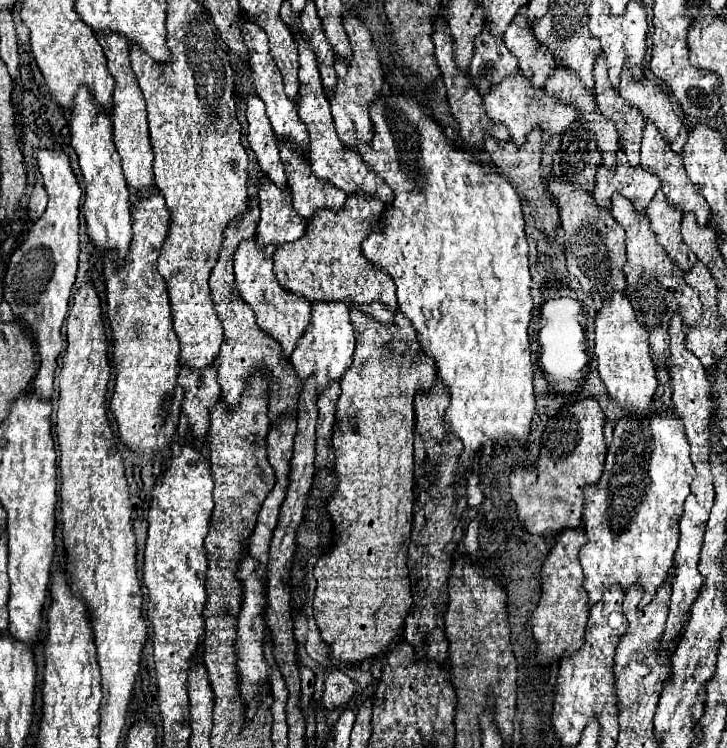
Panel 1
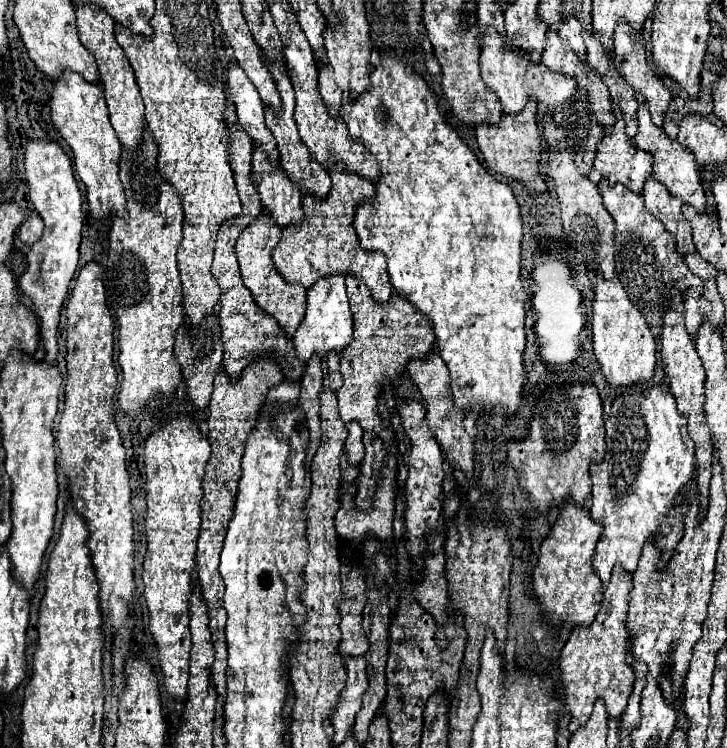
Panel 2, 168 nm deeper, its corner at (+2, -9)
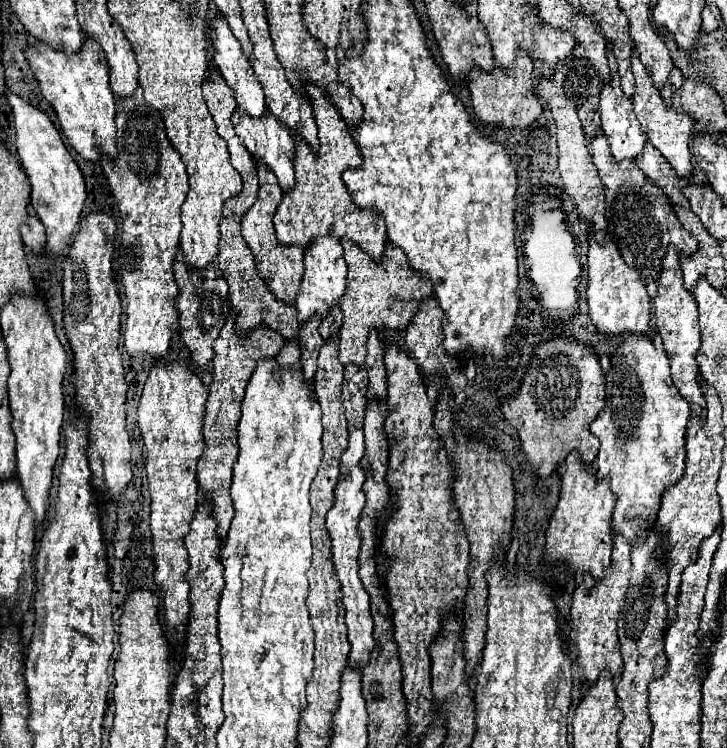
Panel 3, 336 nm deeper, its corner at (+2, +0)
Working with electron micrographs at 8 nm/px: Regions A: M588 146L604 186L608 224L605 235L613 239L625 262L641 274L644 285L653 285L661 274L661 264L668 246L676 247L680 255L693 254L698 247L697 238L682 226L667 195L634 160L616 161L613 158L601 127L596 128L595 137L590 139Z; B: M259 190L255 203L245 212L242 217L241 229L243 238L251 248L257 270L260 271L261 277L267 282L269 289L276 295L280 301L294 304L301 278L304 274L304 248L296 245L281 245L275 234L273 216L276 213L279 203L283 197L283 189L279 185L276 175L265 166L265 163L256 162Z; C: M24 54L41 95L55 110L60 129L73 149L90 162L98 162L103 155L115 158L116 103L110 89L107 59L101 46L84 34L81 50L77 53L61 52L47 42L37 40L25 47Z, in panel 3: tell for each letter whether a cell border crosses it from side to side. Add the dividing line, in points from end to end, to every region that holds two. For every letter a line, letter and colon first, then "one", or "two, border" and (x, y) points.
A: one
B: one
C: one

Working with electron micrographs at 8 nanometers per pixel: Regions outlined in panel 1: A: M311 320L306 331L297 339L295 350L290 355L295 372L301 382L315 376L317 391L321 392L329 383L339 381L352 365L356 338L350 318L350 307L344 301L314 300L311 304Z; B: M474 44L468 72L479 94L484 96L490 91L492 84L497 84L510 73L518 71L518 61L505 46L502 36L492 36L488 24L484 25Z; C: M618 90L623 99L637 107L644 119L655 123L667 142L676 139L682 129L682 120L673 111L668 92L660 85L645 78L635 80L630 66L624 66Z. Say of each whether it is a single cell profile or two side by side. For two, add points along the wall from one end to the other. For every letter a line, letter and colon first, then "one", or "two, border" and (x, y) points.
A: one
B: one
C: one

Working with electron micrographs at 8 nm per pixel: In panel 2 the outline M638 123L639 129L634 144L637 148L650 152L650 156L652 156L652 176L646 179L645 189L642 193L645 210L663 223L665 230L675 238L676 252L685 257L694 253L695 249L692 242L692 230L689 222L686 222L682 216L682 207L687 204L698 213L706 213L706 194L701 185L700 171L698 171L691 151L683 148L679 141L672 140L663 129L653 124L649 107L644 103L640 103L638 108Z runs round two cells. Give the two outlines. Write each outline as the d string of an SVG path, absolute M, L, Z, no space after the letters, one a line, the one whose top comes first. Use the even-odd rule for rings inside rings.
M640 103L638 108L638 123L639 129L637 136L635 136L634 144L637 148L645 152L650 152L650 156L652 156L653 178L661 182L661 184L664 184L669 194L674 198L681 198L684 204L691 206L698 213L706 213L706 194L704 194L704 189L701 185L700 171L698 171L691 151L683 148L681 144L679 144L679 141L676 139L672 140L665 134L663 129L653 124L650 118L649 107L644 103Z
M653 176L646 179L642 198L645 210L660 220L665 230L674 236L676 252L682 257L694 253L692 230L682 216L683 200L671 196L665 185Z

